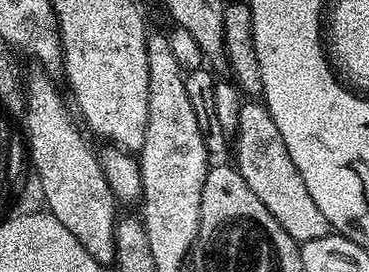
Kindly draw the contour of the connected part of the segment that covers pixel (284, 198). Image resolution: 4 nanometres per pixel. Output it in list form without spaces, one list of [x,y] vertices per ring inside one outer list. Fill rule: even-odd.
[[[254,99],[243,104],[236,140],[236,167],[240,175],[244,175],[244,183],[252,187],[256,199],[272,211],[272,219],[276,219],[276,223],[280,223],[280,227],[284,227],[284,231],[288,231],[288,235],[299,243],[327,237],[332,231],[328,219],[324,219],[320,207],[316,207],[312,195],[308,195],[308,187],[304,187],[304,179],[300,179],[300,171],[296,171],[292,155],[288,155],[288,147],[284,147],[284,138],[276,127],[276,119],[272,119],[265,104]]]

